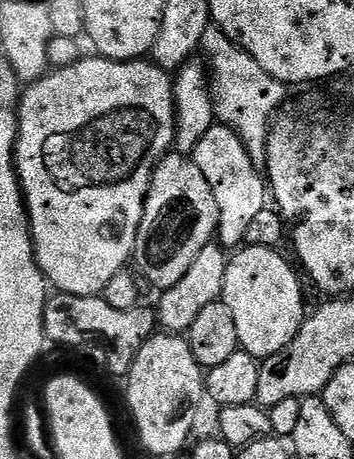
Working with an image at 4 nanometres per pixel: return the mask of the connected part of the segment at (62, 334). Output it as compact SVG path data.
M61 292L47 297L46 300L50 303L46 318L47 328L54 339L61 342L104 339L108 344L110 365L114 370L123 371L126 375L129 375L140 348L156 330L155 311L145 310L145 305L142 304L133 306L130 310L121 310L112 308L112 304L108 304L108 300L101 296L72 296Z

